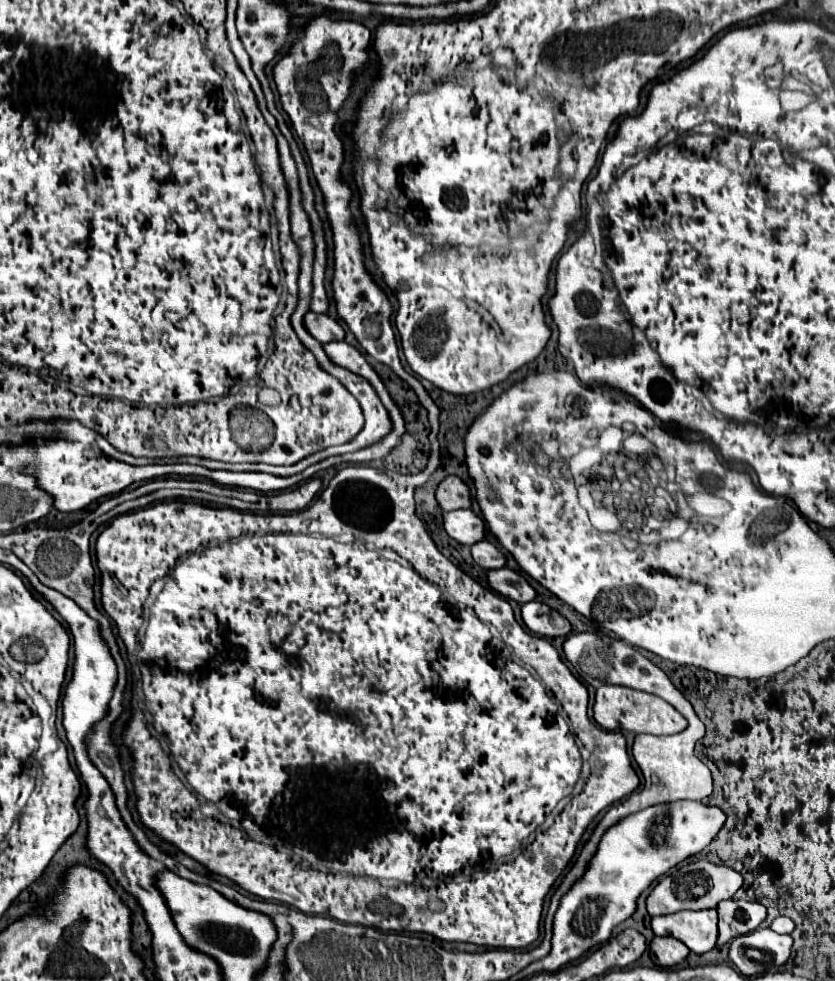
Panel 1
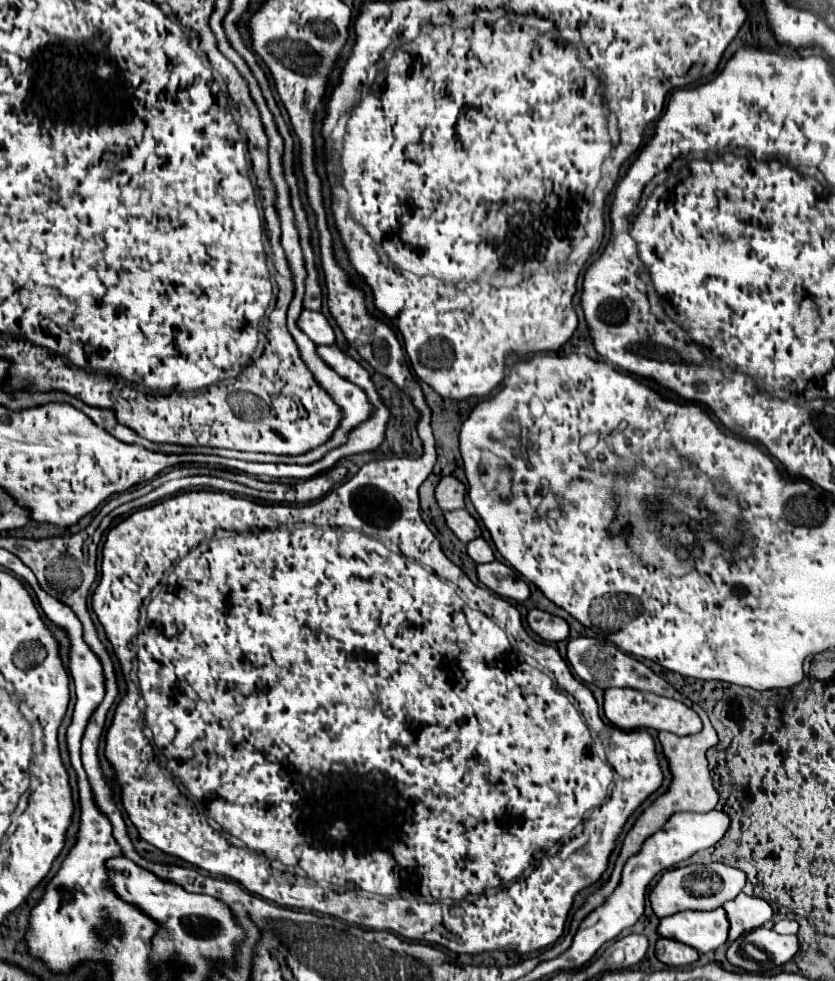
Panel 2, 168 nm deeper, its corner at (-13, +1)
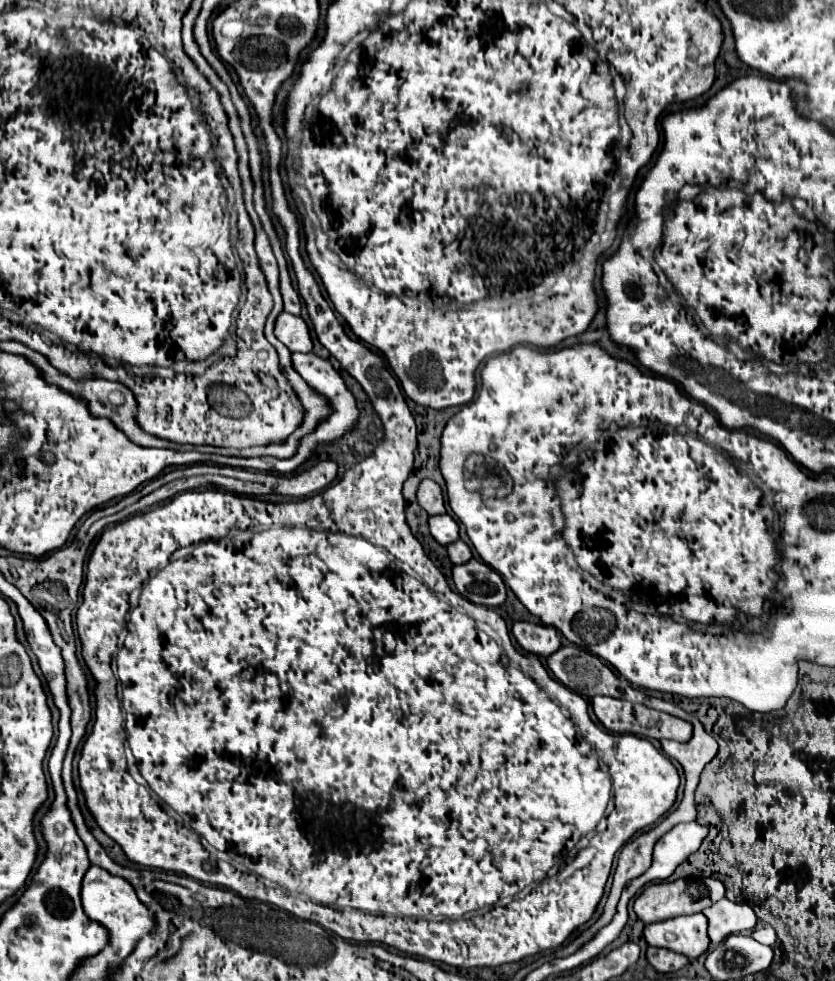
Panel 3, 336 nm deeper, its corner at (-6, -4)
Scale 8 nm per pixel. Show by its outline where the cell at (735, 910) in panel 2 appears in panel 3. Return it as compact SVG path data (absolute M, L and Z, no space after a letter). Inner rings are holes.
M728 899L716 901L702 913L708 917L708 935L714 945L720 945L728 935L752 931L758 923L758 917L750 905Z

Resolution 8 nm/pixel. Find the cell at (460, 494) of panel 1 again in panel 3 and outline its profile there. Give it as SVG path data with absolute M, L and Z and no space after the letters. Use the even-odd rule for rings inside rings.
M424 479L420 483L418 493L416 493L416 501L420 503L420 507L424 507L428 511L428 515L442 515L442 513L446 513L442 489L432 479Z

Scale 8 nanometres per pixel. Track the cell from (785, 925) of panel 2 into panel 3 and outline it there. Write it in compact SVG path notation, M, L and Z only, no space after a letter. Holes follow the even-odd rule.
M764 925L764 927L756 929L756 931L752 933L752 937L754 937L756 941L764 943L764 945L776 945L776 941L778 941L776 931L774 931L774 927L772 927L772 925Z

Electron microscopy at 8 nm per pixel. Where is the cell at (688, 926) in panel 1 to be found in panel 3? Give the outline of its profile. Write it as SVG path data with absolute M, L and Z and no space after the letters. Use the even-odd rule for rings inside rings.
M702 913L680 915L668 921L650 923L644 927L644 937L648 945L672 949L686 955L688 959L700 957L710 947L708 919Z

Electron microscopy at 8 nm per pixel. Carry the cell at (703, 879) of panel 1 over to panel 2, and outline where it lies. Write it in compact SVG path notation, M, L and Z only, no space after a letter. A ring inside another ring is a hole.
M691 864L681 868L669 868L657 880L649 892L649 902L655 916L665 918L683 910L715 910L727 900L733 900L745 886L747 876L727 864Z

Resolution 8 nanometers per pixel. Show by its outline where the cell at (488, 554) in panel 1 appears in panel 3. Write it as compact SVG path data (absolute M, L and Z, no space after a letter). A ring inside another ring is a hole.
M454 541L446 549L448 549L448 555L450 555L450 559L452 559L454 565L468 563L472 559L472 551L470 551L470 547L464 541Z

